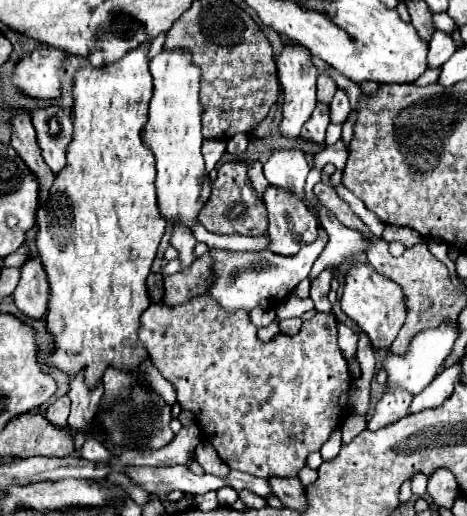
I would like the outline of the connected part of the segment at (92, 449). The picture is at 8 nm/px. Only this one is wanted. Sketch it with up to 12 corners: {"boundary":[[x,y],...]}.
{"boundary":[[86,440],[80,452],[72,456],[108,462],[108,452],[98,440]]}

